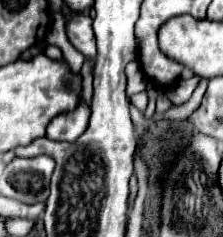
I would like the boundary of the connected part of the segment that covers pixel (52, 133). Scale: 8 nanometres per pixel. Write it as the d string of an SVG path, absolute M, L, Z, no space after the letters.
M82 101L76 107L76 111L54 117L46 129L46 137L52 141L76 141L86 131L88 117L90 117L90 109Z

